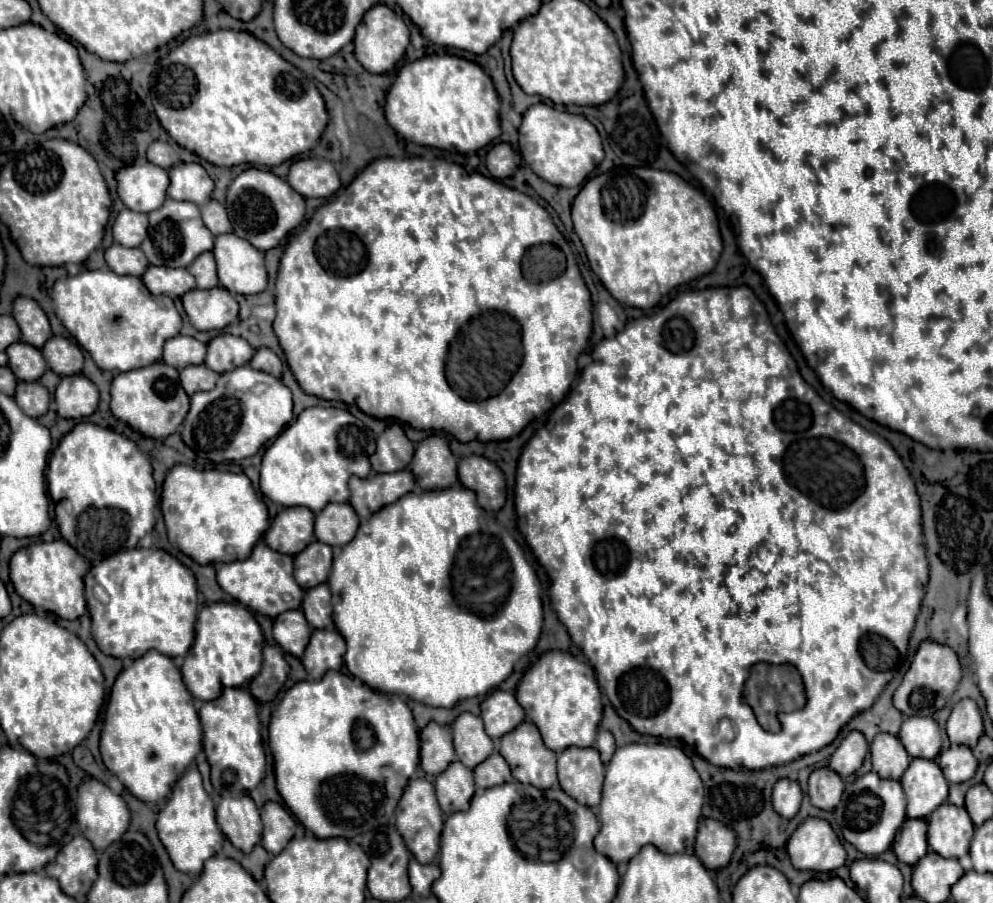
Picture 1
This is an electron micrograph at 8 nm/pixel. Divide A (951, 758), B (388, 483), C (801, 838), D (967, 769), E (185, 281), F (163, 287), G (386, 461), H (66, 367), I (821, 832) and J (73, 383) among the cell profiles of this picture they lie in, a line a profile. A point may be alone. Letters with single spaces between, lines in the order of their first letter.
A D
B
C I
E F
G
H
J

